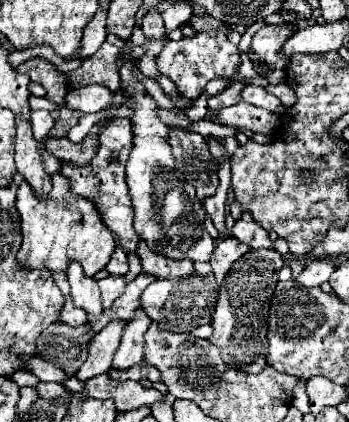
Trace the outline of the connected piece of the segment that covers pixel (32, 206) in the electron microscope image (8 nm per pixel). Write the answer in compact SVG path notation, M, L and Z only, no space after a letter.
M60 173L52 175L52 191L46 201L38 201L34 193L30 193L30 185L26 181L18 189L16 209L22 221L22 247L18 251L18 263L24 269L46 269L50 273L66 273L72 261L78 261L84 267L88 277L94 277L100 269L104 269L110 261L110 255L116 249L114 235L102 223L100 213L94 209L94 203L78 197L68 187L68 179Z

